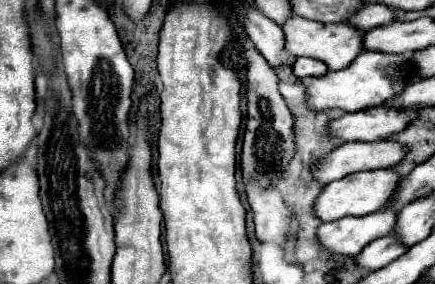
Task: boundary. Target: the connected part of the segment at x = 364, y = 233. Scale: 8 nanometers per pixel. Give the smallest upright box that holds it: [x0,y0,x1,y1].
[317,209,399,257]

